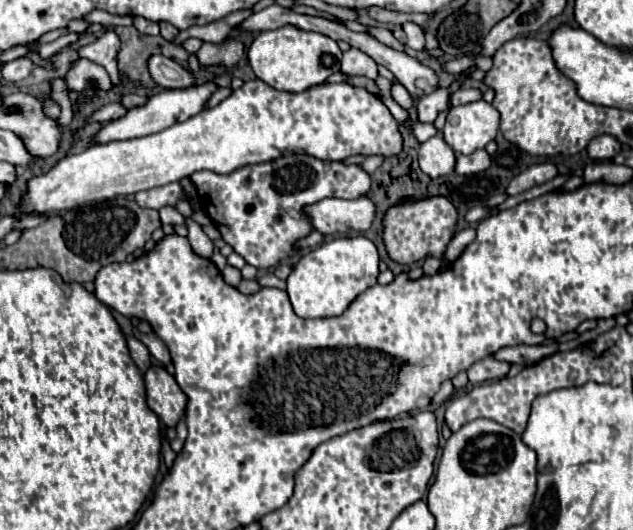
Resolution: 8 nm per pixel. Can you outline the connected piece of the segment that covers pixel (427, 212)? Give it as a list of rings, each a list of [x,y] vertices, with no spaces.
[[[430,197],[422,201],[404,201],[398,207],[388,209],[384,217],[384,243],[388,255],[398,263],[414,263],[428,255],[442,257],[448,241],[452,239],[458,213],[446,197]]]

